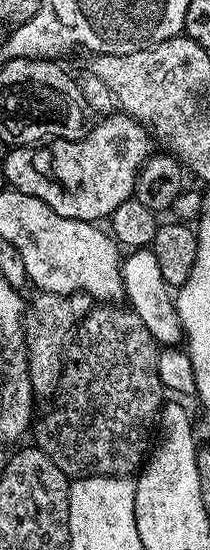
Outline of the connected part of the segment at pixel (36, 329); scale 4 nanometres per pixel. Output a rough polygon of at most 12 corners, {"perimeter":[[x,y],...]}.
{"perimeter":[[41,293],[26,313],[28,374],[55,398],[88,293]]}

